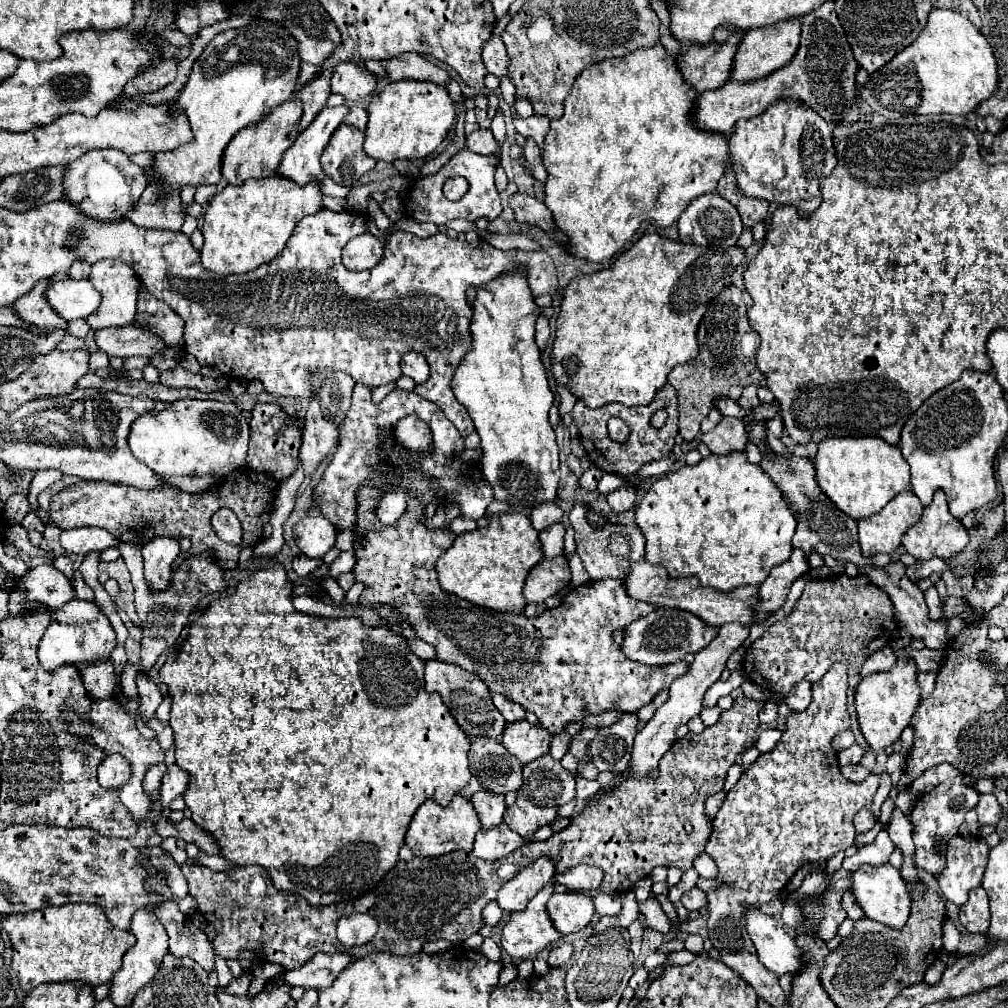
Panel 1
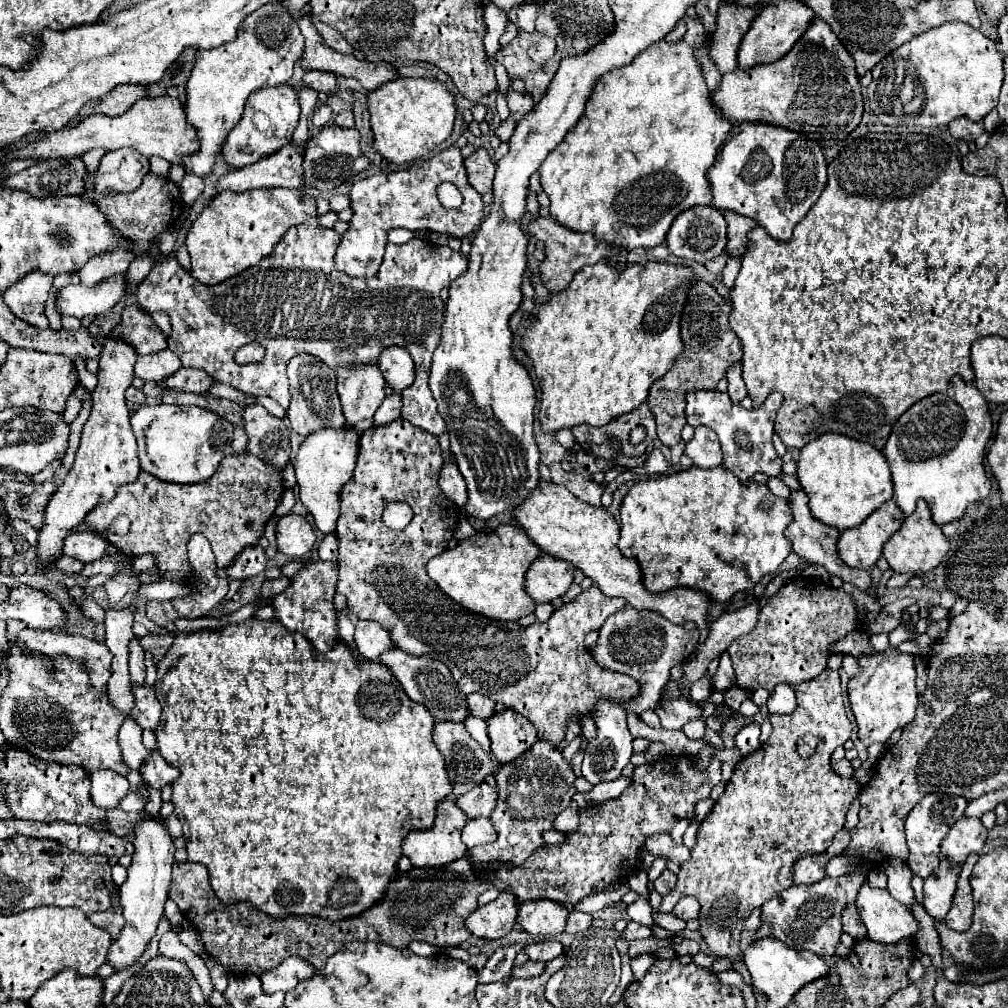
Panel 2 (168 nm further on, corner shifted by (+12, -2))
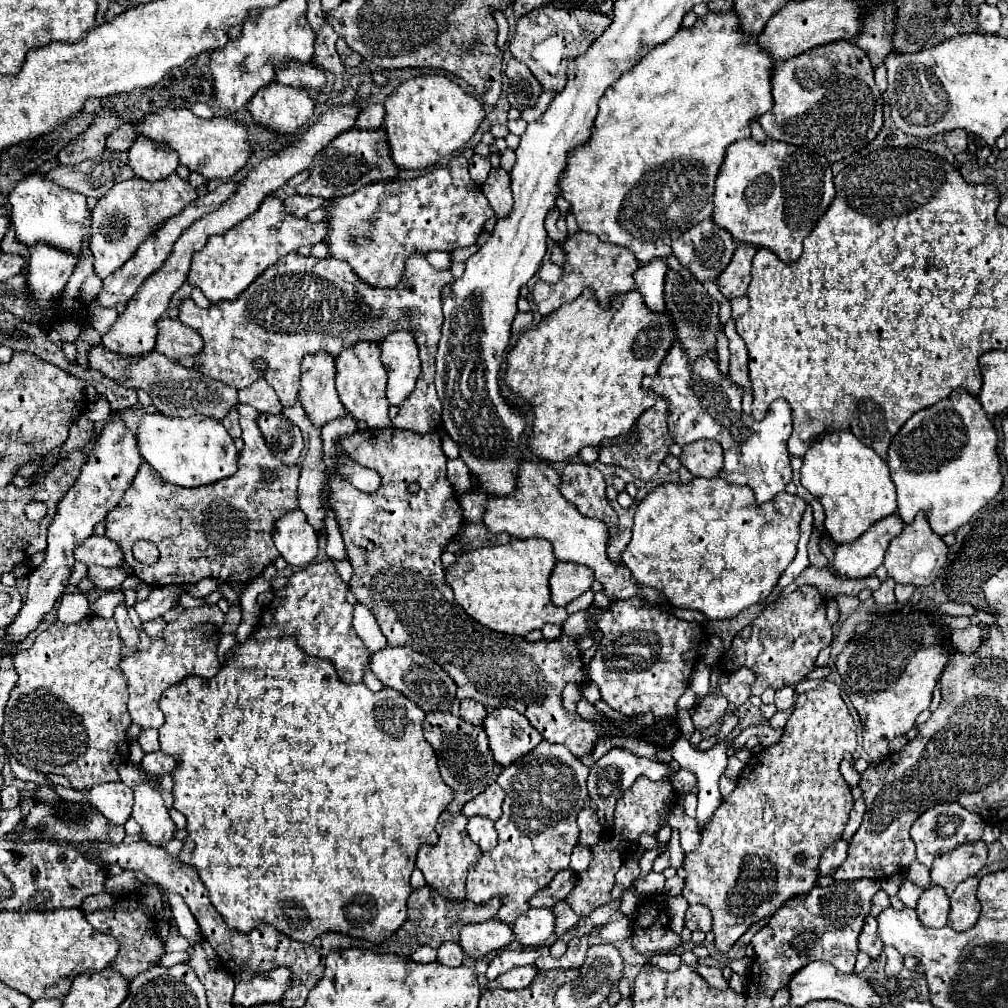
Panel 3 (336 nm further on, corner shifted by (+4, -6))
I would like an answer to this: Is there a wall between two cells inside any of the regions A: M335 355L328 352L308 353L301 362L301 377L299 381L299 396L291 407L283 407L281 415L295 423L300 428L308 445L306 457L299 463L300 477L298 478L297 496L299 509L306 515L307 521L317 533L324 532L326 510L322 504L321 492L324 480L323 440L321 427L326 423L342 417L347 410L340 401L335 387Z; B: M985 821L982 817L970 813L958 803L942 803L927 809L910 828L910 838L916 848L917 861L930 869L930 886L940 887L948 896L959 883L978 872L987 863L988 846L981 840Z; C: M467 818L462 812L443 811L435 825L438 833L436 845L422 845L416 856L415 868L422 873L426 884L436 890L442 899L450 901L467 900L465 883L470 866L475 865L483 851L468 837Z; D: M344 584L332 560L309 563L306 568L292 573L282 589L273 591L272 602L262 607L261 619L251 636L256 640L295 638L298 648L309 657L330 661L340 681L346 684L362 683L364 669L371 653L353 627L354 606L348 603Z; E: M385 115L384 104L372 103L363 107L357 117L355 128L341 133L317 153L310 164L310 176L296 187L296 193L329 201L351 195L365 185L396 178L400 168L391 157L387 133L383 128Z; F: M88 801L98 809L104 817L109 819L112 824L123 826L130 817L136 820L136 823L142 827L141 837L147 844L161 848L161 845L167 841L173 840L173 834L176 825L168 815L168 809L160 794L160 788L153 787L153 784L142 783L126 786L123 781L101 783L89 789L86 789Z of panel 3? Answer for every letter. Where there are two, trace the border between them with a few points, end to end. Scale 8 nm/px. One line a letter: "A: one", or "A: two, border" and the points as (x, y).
A: two, border (298, 397), (309, 420), (316, 427), (320, 428)
B: two, border (980, 840), (965, 842), (948, 852), (944, 852), (928, 867)
C: one
D: one
E: two, border (355, 128), (369, 129), (382, 128)
F: two, border (131, 788), (132, 802), (131, 816)

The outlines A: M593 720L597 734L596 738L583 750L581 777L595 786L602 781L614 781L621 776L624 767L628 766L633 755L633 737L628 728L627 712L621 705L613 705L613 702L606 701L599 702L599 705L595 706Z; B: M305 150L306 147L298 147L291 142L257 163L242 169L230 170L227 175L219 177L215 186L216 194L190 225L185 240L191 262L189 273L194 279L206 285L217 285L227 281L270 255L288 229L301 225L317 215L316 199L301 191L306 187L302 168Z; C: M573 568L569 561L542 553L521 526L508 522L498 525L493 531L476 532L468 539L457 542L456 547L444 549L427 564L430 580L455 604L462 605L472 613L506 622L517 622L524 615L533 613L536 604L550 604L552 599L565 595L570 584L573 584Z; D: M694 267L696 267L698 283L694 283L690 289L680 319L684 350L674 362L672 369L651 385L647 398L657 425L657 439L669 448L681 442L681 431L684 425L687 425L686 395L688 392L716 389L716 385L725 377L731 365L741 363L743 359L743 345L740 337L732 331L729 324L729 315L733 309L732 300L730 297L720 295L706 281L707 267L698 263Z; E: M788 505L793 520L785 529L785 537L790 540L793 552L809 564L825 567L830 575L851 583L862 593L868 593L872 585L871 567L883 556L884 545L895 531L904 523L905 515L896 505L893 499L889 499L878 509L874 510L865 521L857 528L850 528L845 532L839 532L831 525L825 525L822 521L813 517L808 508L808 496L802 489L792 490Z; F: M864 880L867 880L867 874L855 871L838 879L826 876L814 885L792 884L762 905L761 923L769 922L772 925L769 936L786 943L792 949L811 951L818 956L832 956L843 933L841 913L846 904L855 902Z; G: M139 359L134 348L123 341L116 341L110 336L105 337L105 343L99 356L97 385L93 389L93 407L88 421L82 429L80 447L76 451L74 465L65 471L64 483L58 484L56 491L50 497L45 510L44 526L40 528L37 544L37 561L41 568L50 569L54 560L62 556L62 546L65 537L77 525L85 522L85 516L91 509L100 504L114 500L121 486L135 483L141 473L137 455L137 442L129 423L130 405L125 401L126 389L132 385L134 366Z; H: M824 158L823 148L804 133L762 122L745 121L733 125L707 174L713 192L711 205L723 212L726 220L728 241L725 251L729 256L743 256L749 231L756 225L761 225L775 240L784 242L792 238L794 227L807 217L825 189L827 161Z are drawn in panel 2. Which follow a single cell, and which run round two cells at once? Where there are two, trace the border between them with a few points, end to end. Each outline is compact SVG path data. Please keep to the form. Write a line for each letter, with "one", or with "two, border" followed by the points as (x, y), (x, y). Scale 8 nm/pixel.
A: one
B: two, border (300, 190), (282, 187), (263, 187), (249, 188), (241, 191), (226, 188), (217, 192)
C: two, border (541, 552), (524, 573), (523, 589), (535, 604)
D: one
E: two, border (841, 532), (836, 543), (839, 557), (848, 566), (870, 570)
F: one
G: one
H: two, border (723, 212), (728, 210), (749, 216), (756, 224)

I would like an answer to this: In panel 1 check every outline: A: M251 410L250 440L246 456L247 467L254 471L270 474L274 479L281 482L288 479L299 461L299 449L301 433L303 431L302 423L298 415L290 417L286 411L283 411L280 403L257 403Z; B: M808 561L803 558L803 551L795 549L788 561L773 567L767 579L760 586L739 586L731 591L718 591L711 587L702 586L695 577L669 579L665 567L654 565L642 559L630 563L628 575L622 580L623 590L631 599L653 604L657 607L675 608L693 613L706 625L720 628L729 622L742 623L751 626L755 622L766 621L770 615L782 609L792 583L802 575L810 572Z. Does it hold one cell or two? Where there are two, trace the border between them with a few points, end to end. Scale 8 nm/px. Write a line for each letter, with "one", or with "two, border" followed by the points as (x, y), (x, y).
A: one
B: two, border (757, 586), (756, 601), (752, 608), (754, 618), (757, 621)

